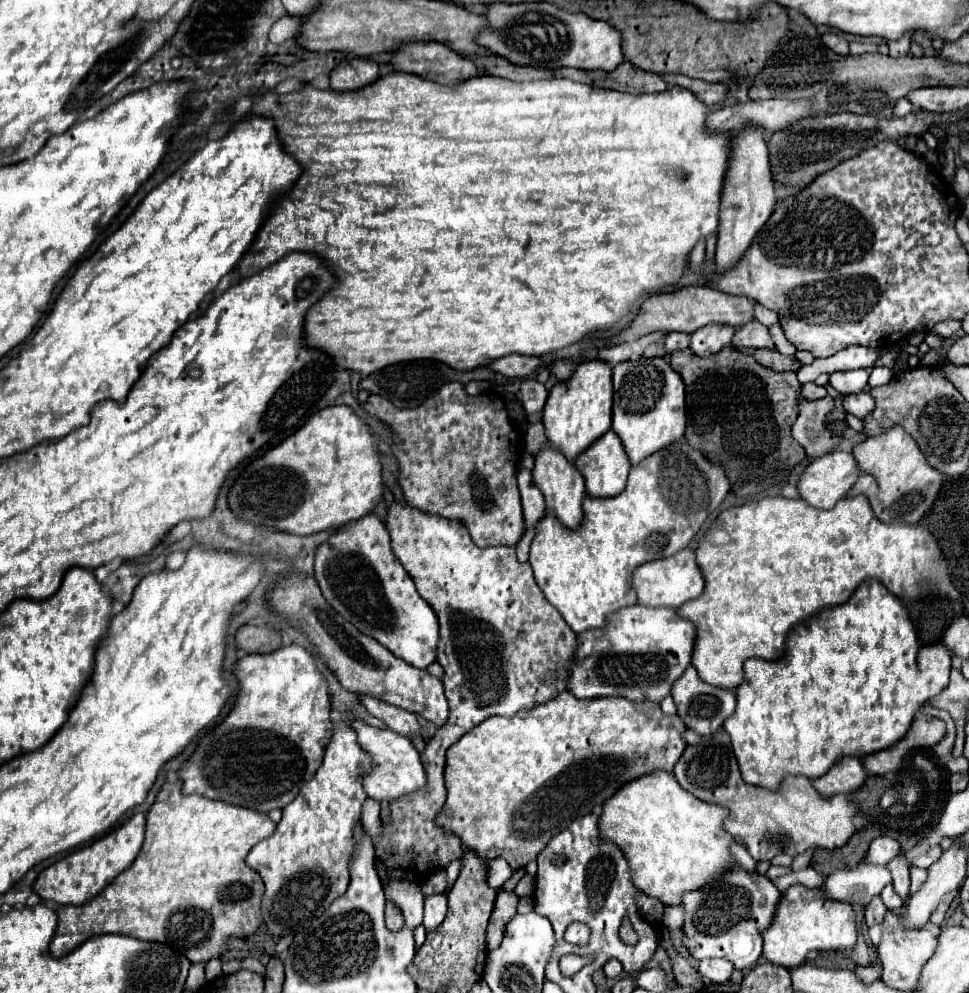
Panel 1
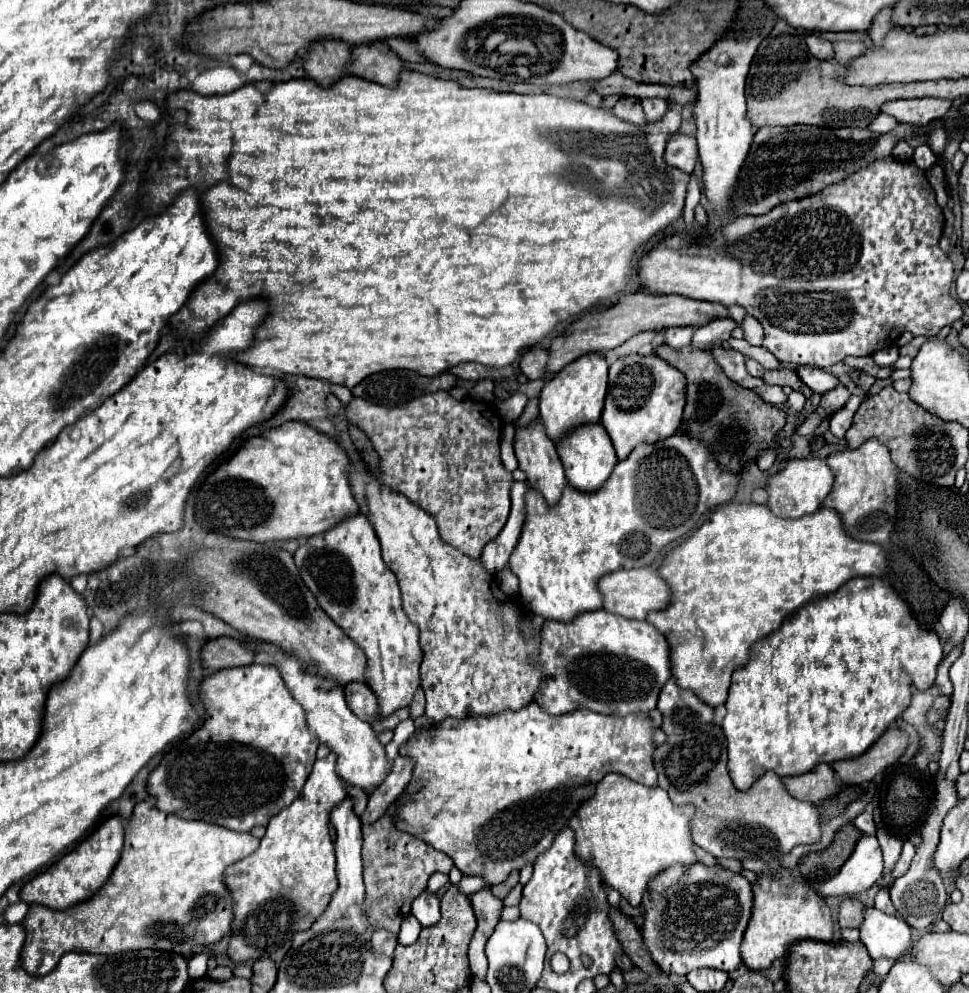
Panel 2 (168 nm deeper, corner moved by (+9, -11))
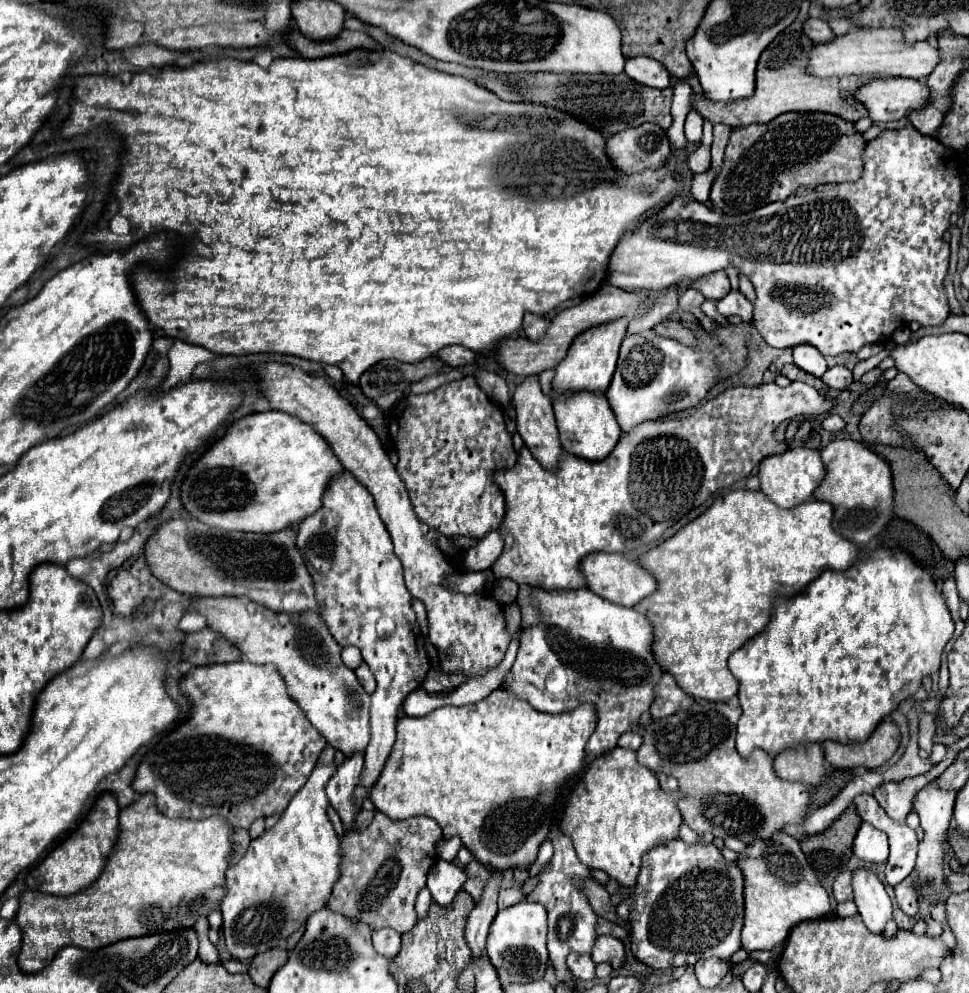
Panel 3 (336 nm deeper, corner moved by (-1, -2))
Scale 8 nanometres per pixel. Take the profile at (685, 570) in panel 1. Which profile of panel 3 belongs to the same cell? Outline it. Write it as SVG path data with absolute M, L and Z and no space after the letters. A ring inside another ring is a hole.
M592 553L592 557L588 557L588 561L584 561L584 575L588 577L590 591L594 591L596 595L600 595L616 605L624 605L624 607L638 605L644 597L654 593L658 587L656 577L648 569L644 569L634 559L626 559L616 553L596 553L596 555Z

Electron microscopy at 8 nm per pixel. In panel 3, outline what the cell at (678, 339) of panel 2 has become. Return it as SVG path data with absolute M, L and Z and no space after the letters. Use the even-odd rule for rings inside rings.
M684 289L684 293L680 295L680 309L688 317L692 317L692 309L700 309L702 303L704 303L702 293L696 293L694 289Z

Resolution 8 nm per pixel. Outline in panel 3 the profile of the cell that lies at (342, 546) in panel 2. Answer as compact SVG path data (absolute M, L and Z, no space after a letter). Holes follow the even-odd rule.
M342 473L332 481L328 487L328 493L324 493L324 505L314 517L306 517L306 521L300 523L298 531L298 549L306 555L308 565L312 567L310 575L316 585L316 597L320 605L324 603L324 621L332 633L332 637L342 645L354 645L360 649L364 661L368 663L370 671L376 677L376 691L372 693L372 705L370 705L370 745L368 753L364 753L364 785L372 787L380 771L386 763L386 757L392 751L394 739L396 739L396 721L398 721L398 709L402 707L404 699L422 687L430 663L422 645L422 633L416 623L416 613L412 609L412 595L404 585L404 573L402 563L394 555L390 533L386 531L384 523L380 521L380 515L374 507L372 495L360 485L352 473Z

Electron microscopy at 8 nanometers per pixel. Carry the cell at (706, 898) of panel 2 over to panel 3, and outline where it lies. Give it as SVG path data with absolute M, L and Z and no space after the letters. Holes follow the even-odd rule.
M682 839L670 841L668 845L658 845L656 849L652 849L652 853L646 853L644 861L642 861L642 869L638 875L638 885L636 885L636 903L630 909L630 923L632 923L632 933L630 933L630 941L632 941L632 953L634 953L634 945L636 945L636 957L654 967L654 969L668 969L668 967L680 967L680 965L694 965L696 961L704 959L704 957L720 957L724 961L730 961L730 957L742 947L740 945L740 933L742 933L742 925L744 925L744 873L740 871L740 867L732 861L726 861L722 857L722 853L714 847L714 845L688 845Z

